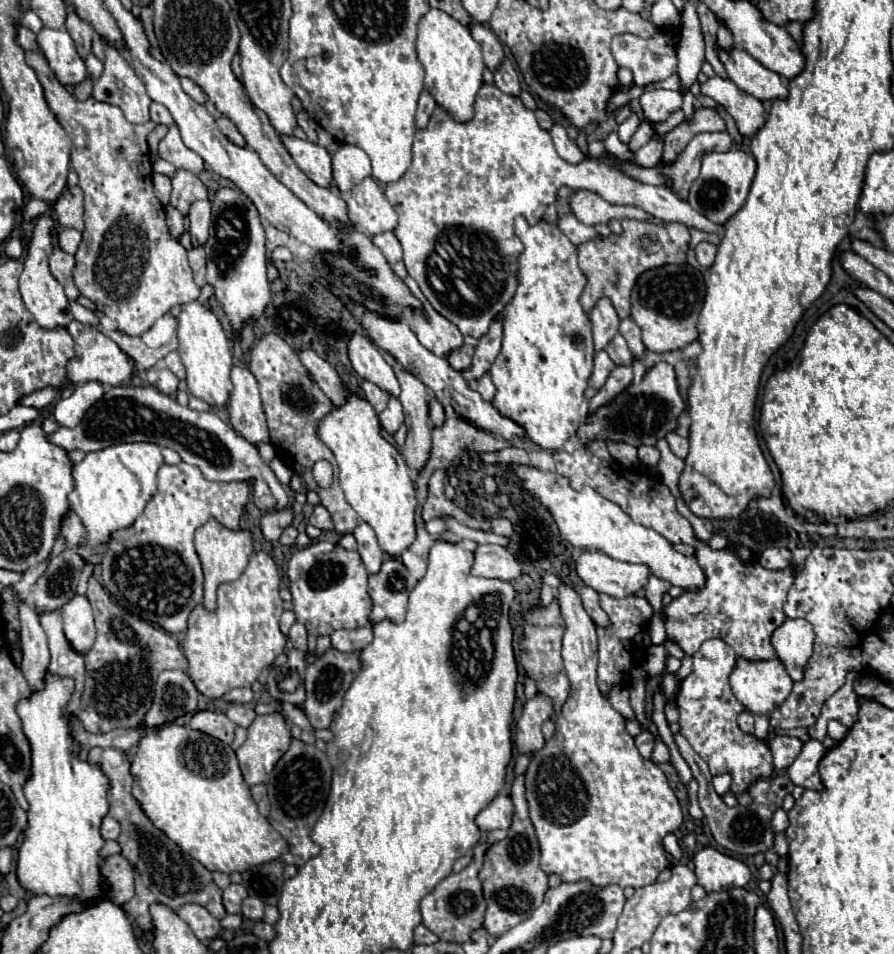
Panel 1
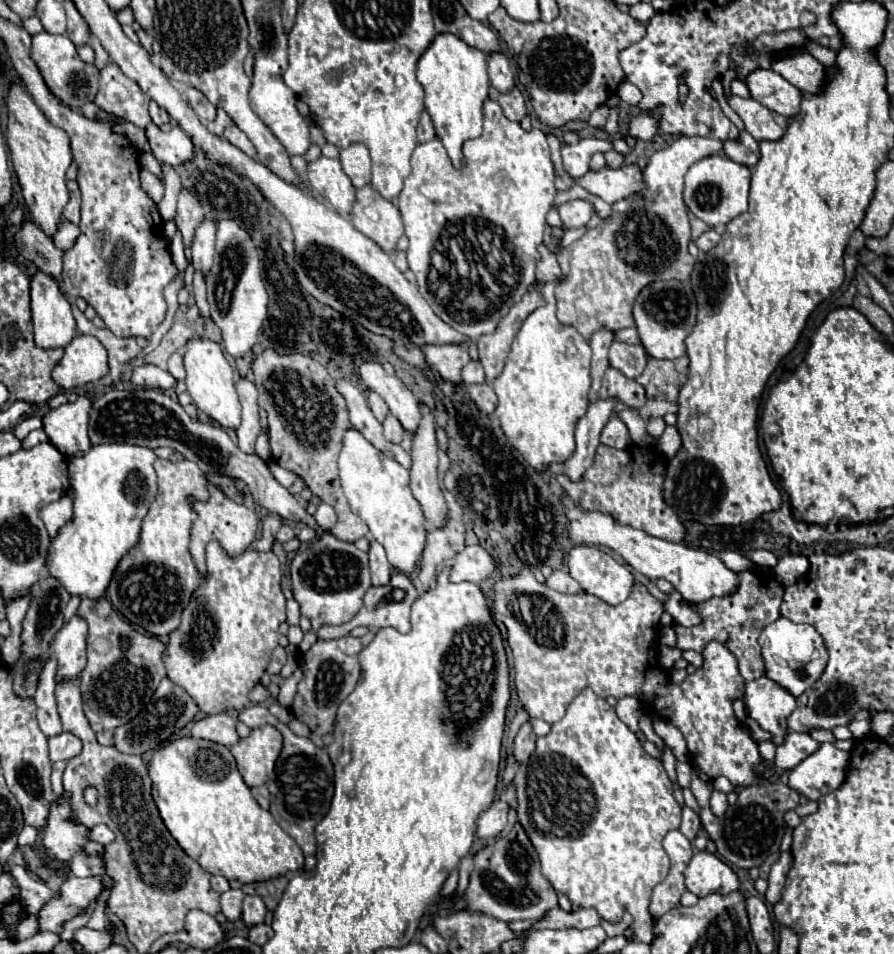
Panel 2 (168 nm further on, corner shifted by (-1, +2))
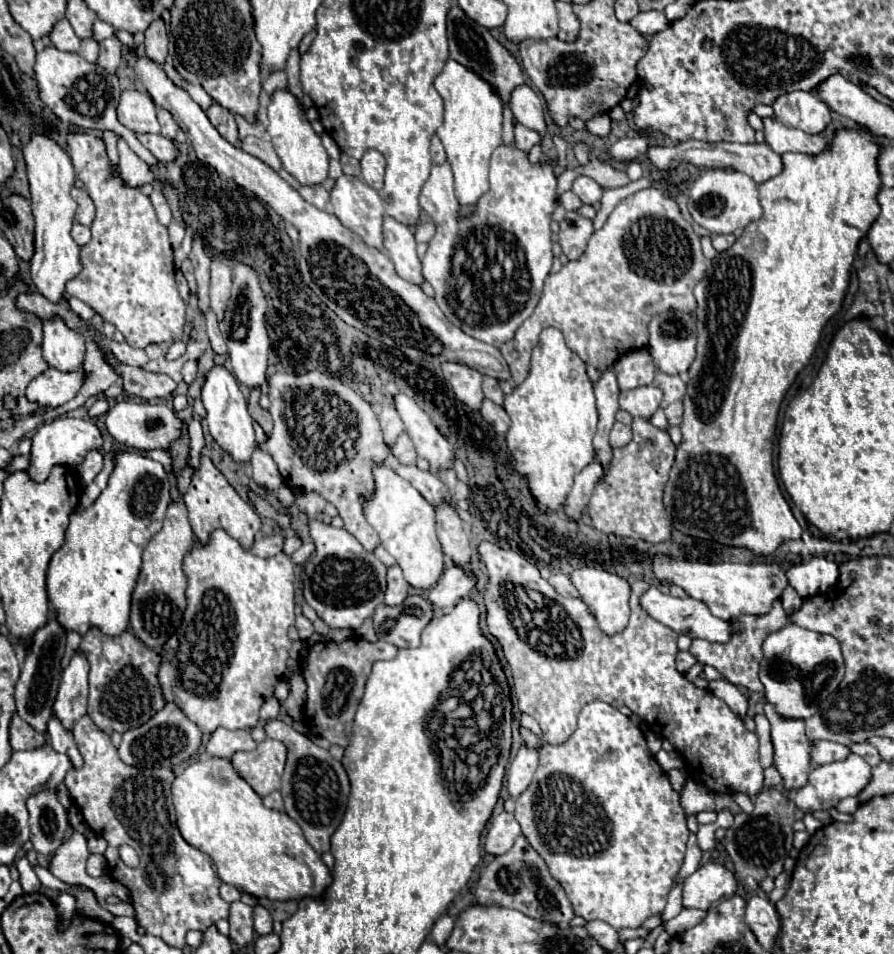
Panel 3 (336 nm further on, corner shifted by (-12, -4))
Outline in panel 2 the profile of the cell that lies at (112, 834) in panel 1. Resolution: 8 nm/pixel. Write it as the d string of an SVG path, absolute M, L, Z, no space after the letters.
M96 825L90 829L90 841L98 841L102 845L108 845L116 839L116 835L106 825Z

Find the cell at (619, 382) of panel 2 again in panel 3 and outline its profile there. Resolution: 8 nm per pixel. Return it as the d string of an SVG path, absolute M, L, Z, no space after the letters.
M649 385L649 387L637 387L631 391L623 391L619 395L619 405L621 409L629 411L633 417L649 419L659 409L661 399L663 399L661 389L657 389L655 385Z

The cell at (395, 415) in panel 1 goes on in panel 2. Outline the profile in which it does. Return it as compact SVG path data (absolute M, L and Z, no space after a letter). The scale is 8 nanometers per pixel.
M390 413L386 419L384 419L384 437L392 443L400 443L402 441L402 433L404 433L404 427L400 425L400 421L396 421L396 417Z

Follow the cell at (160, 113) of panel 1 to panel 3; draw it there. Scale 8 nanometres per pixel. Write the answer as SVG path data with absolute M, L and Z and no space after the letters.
M157 109L157 119L159 119L159 125L161 125L161 135L167 137L167 139L175 139L177 123L173 121L171 113L167 109Z

